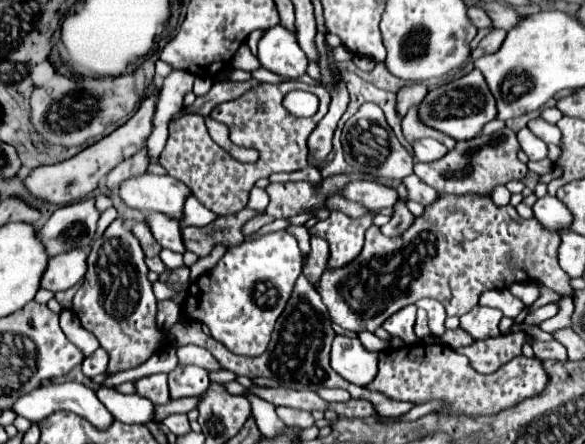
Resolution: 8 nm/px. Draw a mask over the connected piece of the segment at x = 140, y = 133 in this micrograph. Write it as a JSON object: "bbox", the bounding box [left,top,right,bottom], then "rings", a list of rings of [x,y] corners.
{"bbox":[25,97,155,205],"rings":[[[147,97],[143,99],[139,111],[121,127],[117,127],[111,135],[103,137],[101,141],[97,141],[95,145],[87,147],[85,151],[81,151],[79,155],[57,163],[57,165],[45,165],[45,167],[37,167],[35,171],[31,171],[31,175],[25,179],[27,189],[41,199],[47,199],[51,203],[57,205],[67,205],[79,199],[85,199],[93,189],[97,189],[101,177],[105,177],[113,167],[117,167],[123,159],[135,155],[135,151],[139,151],[139,147],[145,147],[147,137],[153,131],[153,113],[155,113],[155,97]]]}

